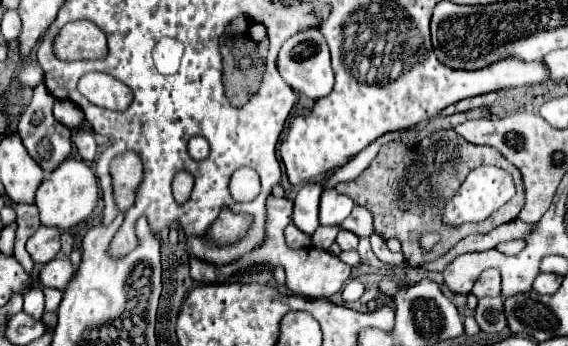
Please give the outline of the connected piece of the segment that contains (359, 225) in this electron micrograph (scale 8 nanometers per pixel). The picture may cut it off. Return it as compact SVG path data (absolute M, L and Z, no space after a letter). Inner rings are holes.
M354 207L350 217L346 217L346 221L342 221L342 229L348 229L352 233L356 233L358 237L368 237L374 233L372 229L372 213L364 207Z

